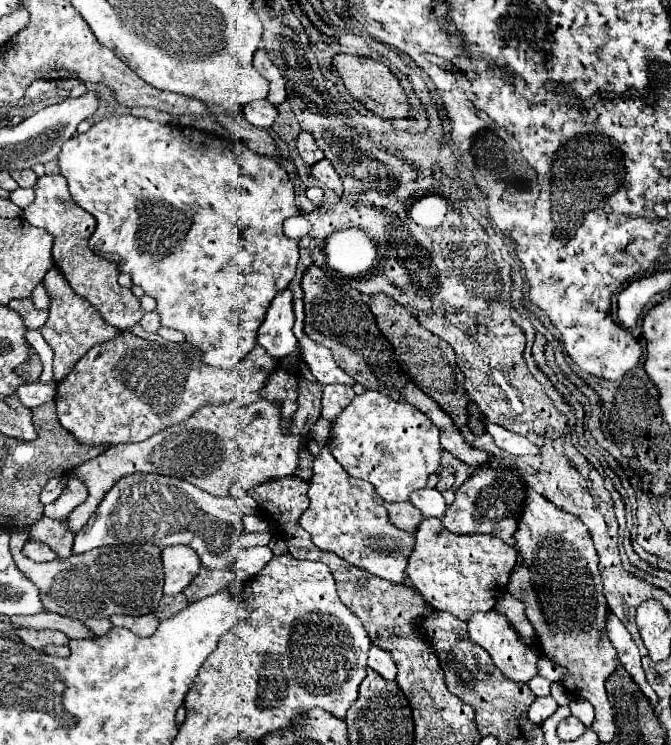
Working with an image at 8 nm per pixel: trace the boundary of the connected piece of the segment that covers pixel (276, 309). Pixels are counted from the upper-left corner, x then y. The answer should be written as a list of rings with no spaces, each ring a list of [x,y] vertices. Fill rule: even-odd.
[[[282,289],[268,307],[266,319],[258,331],[258,343],[276,359],[290,355],[298,345],[292,333],[292,325],[294,325],[292,291]]]

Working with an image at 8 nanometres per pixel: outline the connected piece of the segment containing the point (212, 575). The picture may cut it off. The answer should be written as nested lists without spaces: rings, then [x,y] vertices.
[[[202,567],[198,577],[192,581],[192,585],[184,593],[188,601],[196,601],[226,589],[232,581],[234,581],[234,575],[230,571],[210,571]]]

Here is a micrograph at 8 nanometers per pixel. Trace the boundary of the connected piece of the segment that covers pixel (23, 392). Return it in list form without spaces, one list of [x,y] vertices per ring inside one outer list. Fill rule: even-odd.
[[[36,381],[36,383],[24,383],[24,385],[20,385],[18,391],[16,391],[16,395],[20,397],[20,401],[22,401],[26,407],[30,407],[30,409],[40,407],[40,405],[52,401],[52,399],[54,399],[54,393],[56,393],[56,391],[54,391],[52,385],[44,385],[44,383],[40,383],[40,381]]]

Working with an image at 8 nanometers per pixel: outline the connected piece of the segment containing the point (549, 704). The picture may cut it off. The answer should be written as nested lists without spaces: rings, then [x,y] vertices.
[[[548,695],[548,697],[536,697],[534,703],[528,709],[528,719],[532,723],[542,723],[544,719],[548,719],[554,711],[558,709],[558,703]]]

